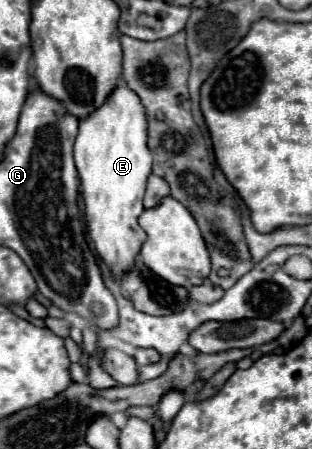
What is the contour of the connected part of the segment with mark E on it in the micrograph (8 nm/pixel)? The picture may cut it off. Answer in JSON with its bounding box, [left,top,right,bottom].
[74,79,152,277]

